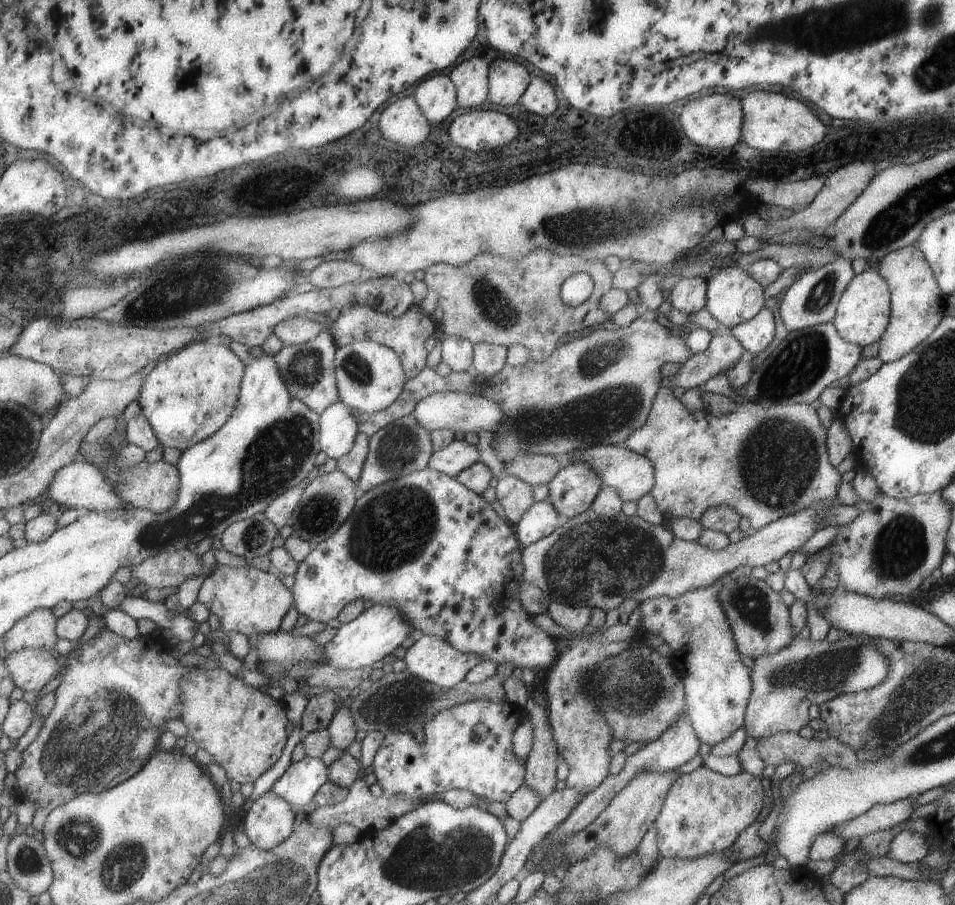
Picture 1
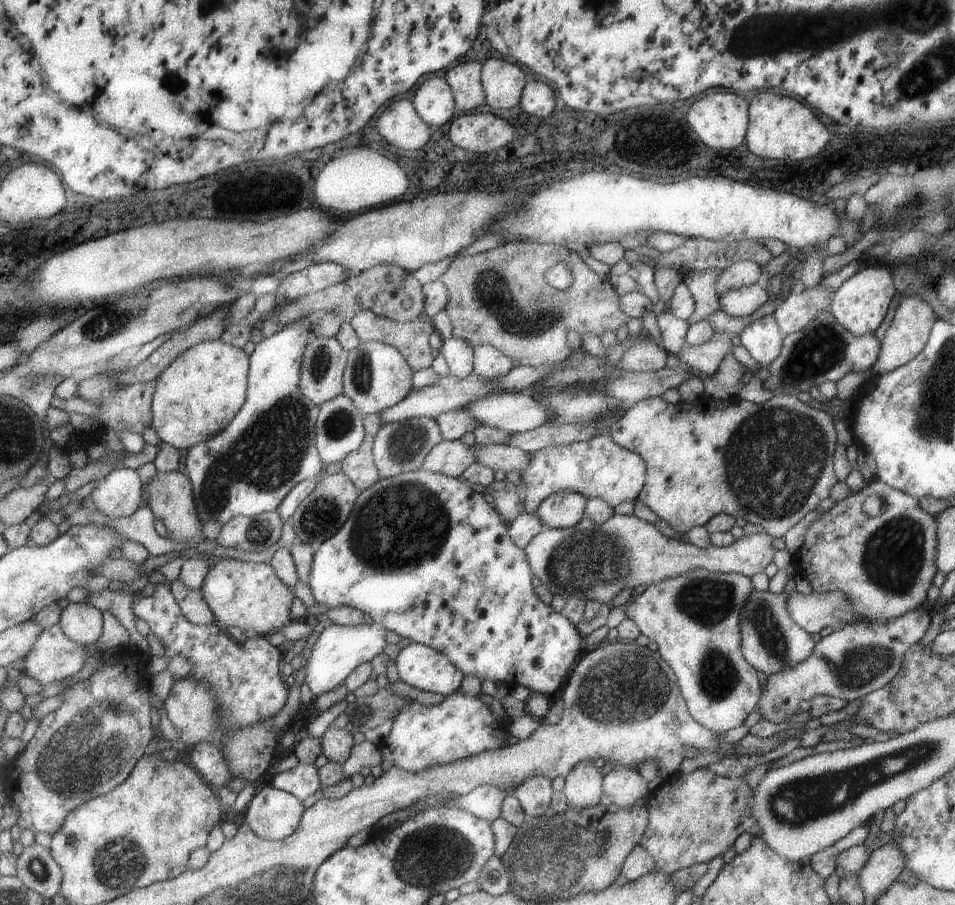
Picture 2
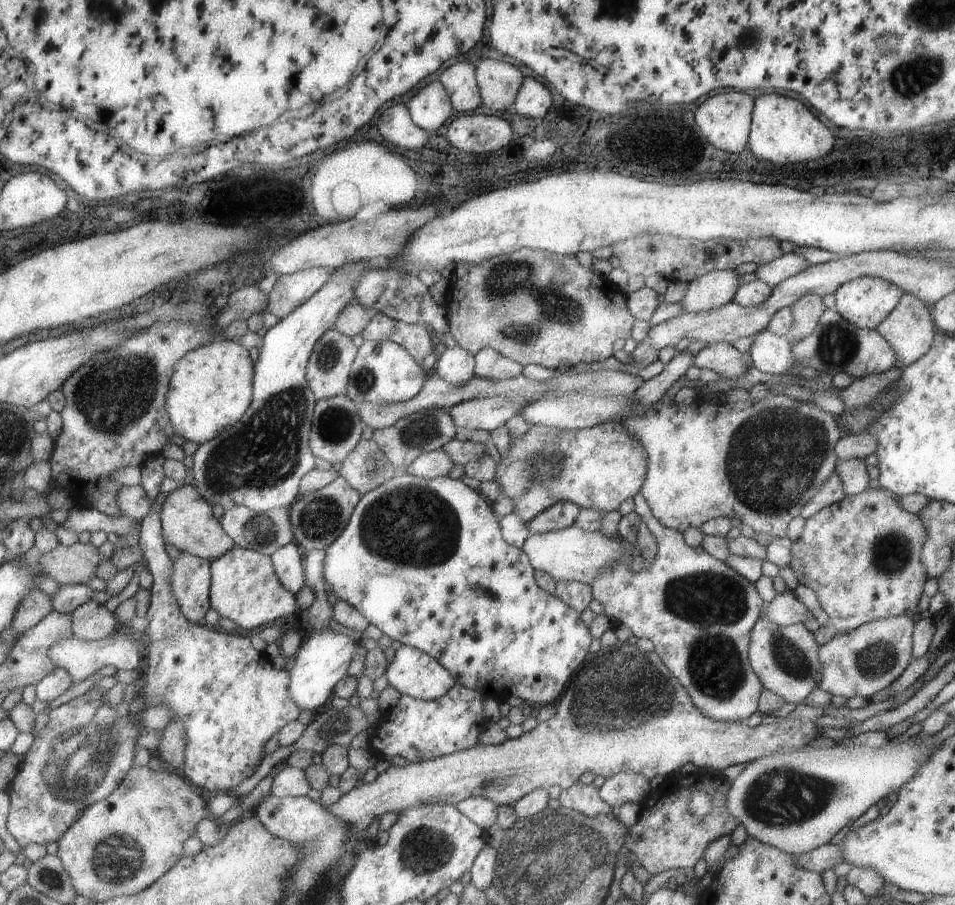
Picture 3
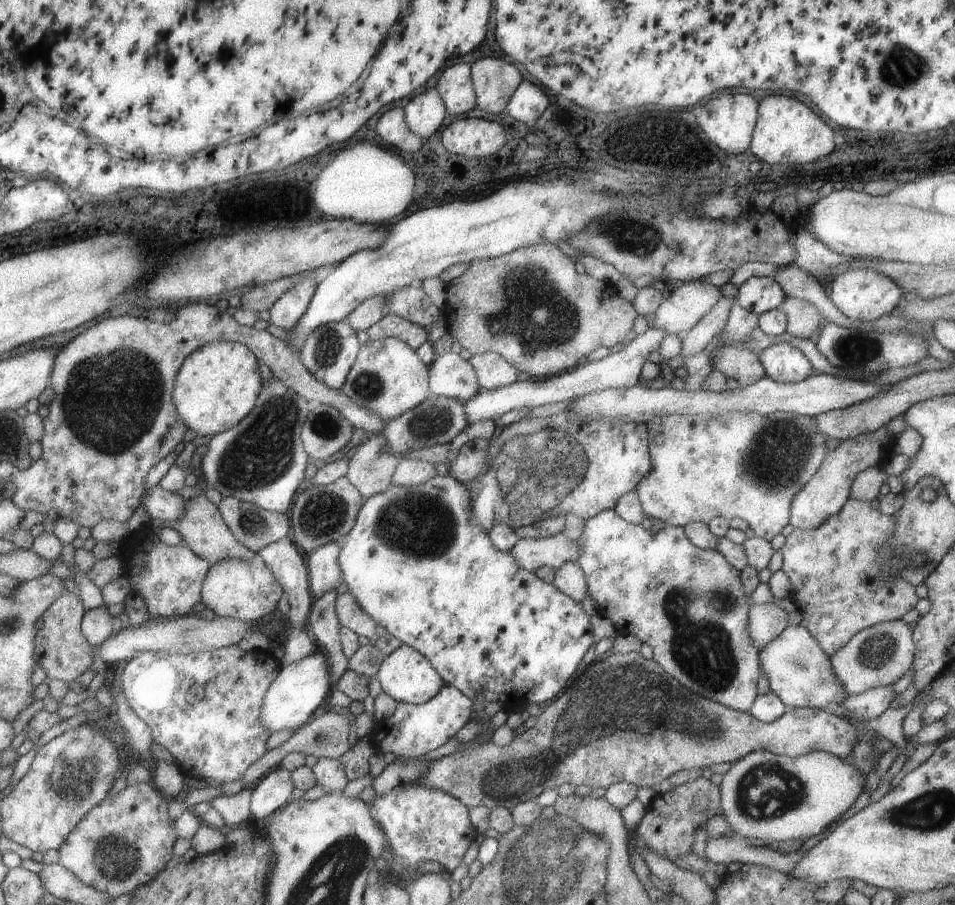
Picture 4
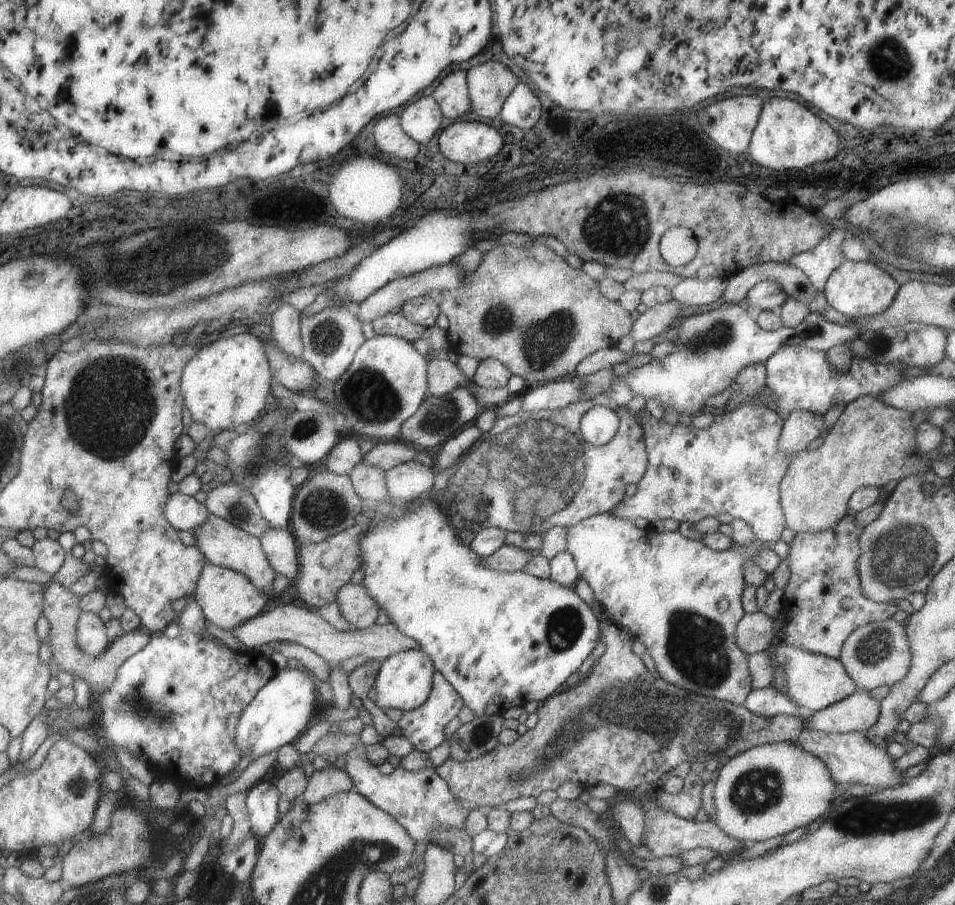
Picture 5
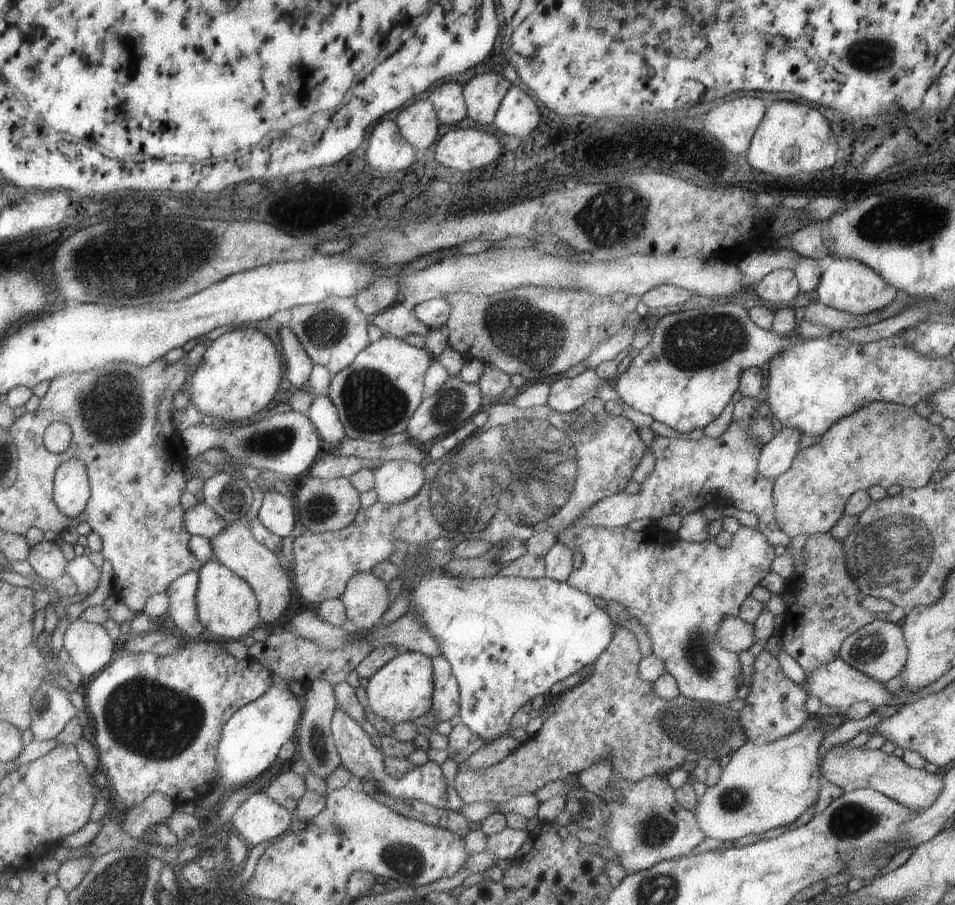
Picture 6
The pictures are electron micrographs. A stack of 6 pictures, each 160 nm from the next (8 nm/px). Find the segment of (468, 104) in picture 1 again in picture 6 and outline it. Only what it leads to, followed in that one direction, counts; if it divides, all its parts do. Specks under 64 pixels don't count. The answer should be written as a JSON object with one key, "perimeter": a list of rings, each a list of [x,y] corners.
{"perimeter":[[[445,82],[429,94],[428,100],[434,106],[441,126],[453,125],[465,116],[465,104],[461,98],[461,84]]]}

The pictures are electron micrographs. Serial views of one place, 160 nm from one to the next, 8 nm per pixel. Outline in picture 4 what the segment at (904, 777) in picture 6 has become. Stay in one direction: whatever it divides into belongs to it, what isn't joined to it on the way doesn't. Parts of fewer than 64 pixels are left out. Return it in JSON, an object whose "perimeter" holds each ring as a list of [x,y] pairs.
{"perimeter":[[[616,653],[611,654],[610,656],[604,655],[599,657],[597,660],[587,665],[583,674],[579,674],[579,676],[573,680],[573,683],[569,688],[565,688],[560,696],[557,696],[555,700],[551,701],[551,704],[548,704],[548,706],[543,708],[543,711],[537,716],[535,726],[529,728],[529,730],[525,730],[523,734],[515,735],[507,746],[495,746],[491,741],[476,746],[471,746],[471,744],[465,745],[459,751],[455,751],[448,756],[443,756],[442,758],[439,758],[439,760],[433,760],[431,768],[427,768],[427,770],[423,772],[423,776],[419,776],[417,782],[414,782],[414,784],[417,784],[417,786],[425,786],[425,788],[443,790],[443,792],[449,794],[449,796],[453,796],[453,798],[459,800],[461,804],[467,807],[483,806],[487,809],[504,807],[505,809],[510,810],[515,804],[537,797],[545,790],[545,788],[553,788],[556,790],[562,784],[570,784],[575,787],[584,785],[590,786],[592,789],[605,789],[612,783],[619,782],[627,782],[627,784],[637,786],[638,788],[646,786],[653,788],[658,786],[662,780],[675,777],[678,771],[711,766],[711,764],[731,764],[739,760],[739,758],[743,758],[743,756],[746,756],[749,752],[753,752],[753,750],[765,750],[775,755],[786,755],[789,757],[823,751],[827,752],[827,754],[837,756],[837,758],[841,758],[841,760],[845,760],[851,757],[853,746],[856,745],[857,740],[858,730],[856,730],[847,719],[834,716],[827,710],[798,707],[785,712],[785,714],[779,716],[774,722],[761,723],[747,712],[738,712],[731,708],[725,708],[725,706],[721,706],[721,704],[716,704],[711,700],[707,700],[707,698],[695,695],[688,689],[685,690],[681,684],[677,684],[675,680],[671,680],[671,678],[665,674],[652,659],[645,660],[640,653]]]}

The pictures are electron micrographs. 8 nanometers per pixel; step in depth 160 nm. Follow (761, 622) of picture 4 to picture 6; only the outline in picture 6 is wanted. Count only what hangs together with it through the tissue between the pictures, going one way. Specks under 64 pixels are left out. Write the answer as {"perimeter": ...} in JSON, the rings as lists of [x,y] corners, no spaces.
{"perimeter":[[[726,617],[715,630],[715,640],[722,649],[738,655],[754,644],[753,626],[738,617]]]}

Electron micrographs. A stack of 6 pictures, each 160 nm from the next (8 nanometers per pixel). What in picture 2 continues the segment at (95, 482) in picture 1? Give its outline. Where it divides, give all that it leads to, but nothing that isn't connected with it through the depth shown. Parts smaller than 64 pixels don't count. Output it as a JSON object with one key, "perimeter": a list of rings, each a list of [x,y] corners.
{"perimeter":[[[120,468],[99,479],[87,503],[113,518],[130,517],[144,504],[143,482],[133,468]]]}

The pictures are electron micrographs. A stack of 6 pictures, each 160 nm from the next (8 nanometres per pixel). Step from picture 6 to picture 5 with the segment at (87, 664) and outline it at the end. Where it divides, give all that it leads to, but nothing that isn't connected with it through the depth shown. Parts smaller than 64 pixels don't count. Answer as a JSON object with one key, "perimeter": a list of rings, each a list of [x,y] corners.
{"perimeter":[[[83,612],[77,622],[77,644],[89,656],[101,656],[112,645],[107,626],[99,614]]]}

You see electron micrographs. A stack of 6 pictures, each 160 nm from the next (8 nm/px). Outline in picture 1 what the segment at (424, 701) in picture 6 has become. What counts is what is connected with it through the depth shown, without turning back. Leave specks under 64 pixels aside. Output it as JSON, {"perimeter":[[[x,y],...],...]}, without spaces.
{"perimeter":[[[425,634],[410,646],[404,660],[407,663],[407,670],[411,671],[413,676],[446,689],[461,682],[465,674],[482,661],[479,655],[458,651],[451,643],[443,640],[443,637]]]}

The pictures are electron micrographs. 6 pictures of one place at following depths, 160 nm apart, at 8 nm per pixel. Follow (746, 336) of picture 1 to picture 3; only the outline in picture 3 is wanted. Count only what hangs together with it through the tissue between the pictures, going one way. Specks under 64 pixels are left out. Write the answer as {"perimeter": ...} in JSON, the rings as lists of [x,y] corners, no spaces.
{"perimeter":[[[765,328],[753,335],[747,353],[752,364],[761,372],[778,375],[791,373],[795,369],[790,355],[790,341],[787,336]]]}

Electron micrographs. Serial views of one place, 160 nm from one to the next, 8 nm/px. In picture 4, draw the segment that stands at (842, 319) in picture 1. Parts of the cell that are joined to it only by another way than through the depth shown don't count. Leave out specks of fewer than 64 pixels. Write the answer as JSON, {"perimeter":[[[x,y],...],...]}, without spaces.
{"perimeter":[[[849,268],[847,272],[837,274],[837,278],[831,280],[830,287],[829,298],[832,304],[849,320],[855,321],[869,322],[890,314],[903,294],[895,280],[889,280],[871,268]]]}

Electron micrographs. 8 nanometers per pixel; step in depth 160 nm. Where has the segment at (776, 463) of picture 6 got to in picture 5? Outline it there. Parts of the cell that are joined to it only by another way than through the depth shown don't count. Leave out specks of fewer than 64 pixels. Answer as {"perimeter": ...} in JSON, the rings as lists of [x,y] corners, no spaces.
{"perimeter":[[[795,410],[783,418],[783,427],[777,438],[777,450],[783,454],[797,454],[805,451],[805,448],[815,438],[823,437],[827,434],[827,428],[823,432],[823,416],[811,414],[805,410]]]}

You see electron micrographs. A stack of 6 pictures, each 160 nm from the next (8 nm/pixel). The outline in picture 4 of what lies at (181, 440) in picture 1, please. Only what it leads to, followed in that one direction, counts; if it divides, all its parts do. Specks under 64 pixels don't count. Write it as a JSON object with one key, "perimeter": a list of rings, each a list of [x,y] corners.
{"perimeter":[[[219,341],[191,353],[179,371],[174,403],[197,435],[214,437],[239,424],[258,403],[263,386],[258,356],[241,343]]]}

